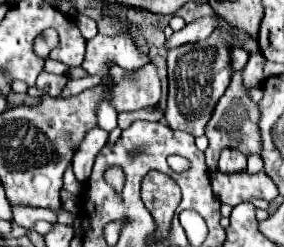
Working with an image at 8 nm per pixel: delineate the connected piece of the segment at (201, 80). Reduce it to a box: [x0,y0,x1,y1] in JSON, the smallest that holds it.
[164,29,232,137]

